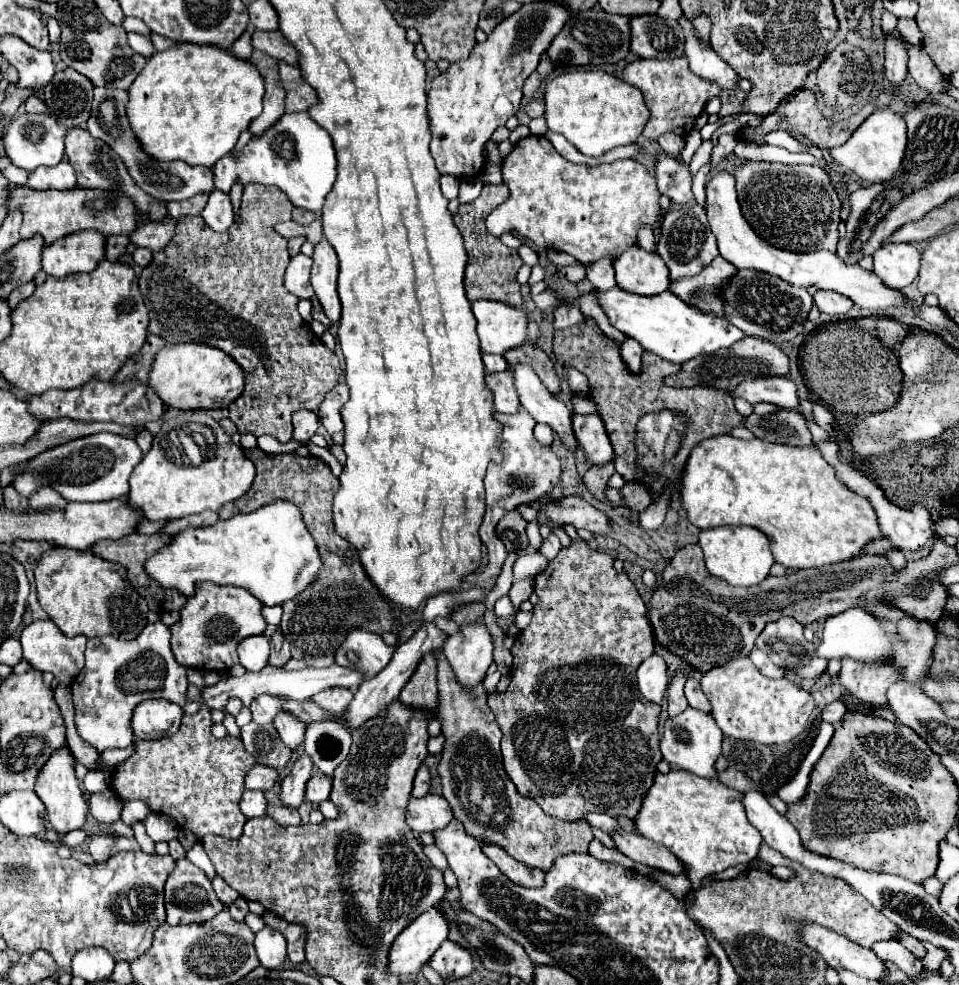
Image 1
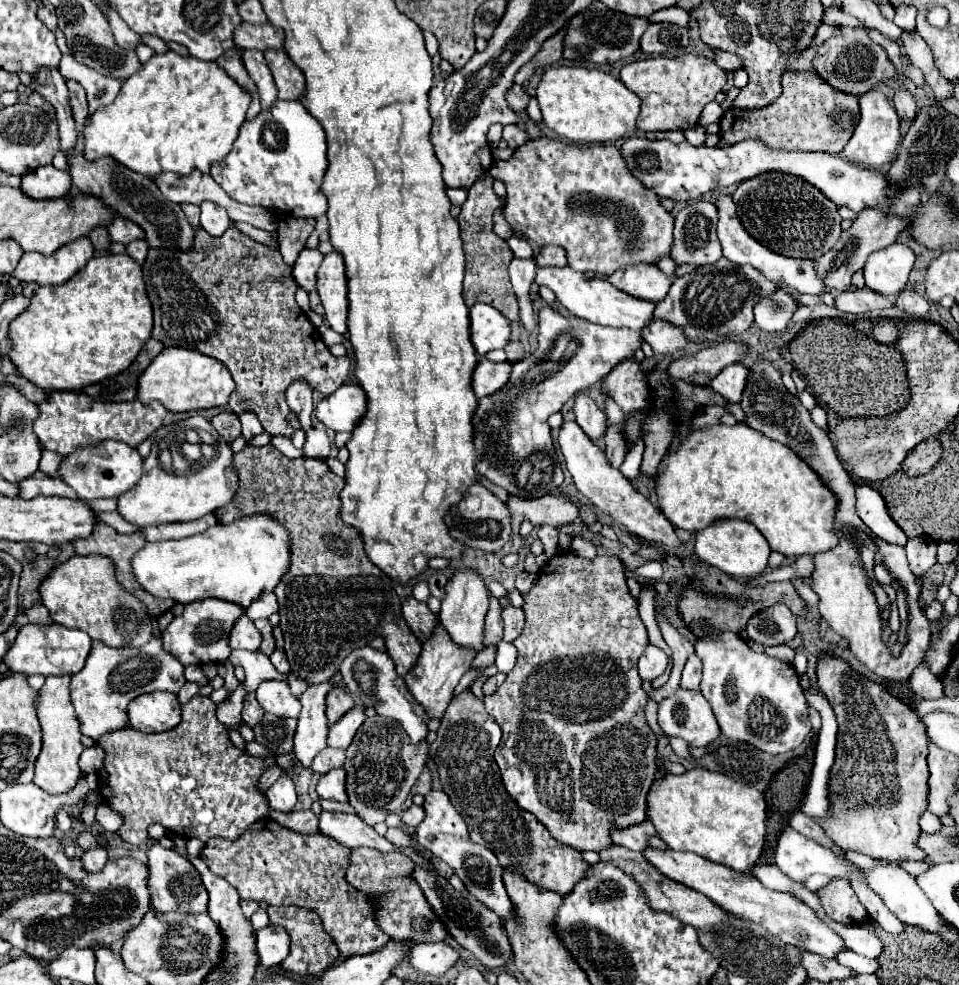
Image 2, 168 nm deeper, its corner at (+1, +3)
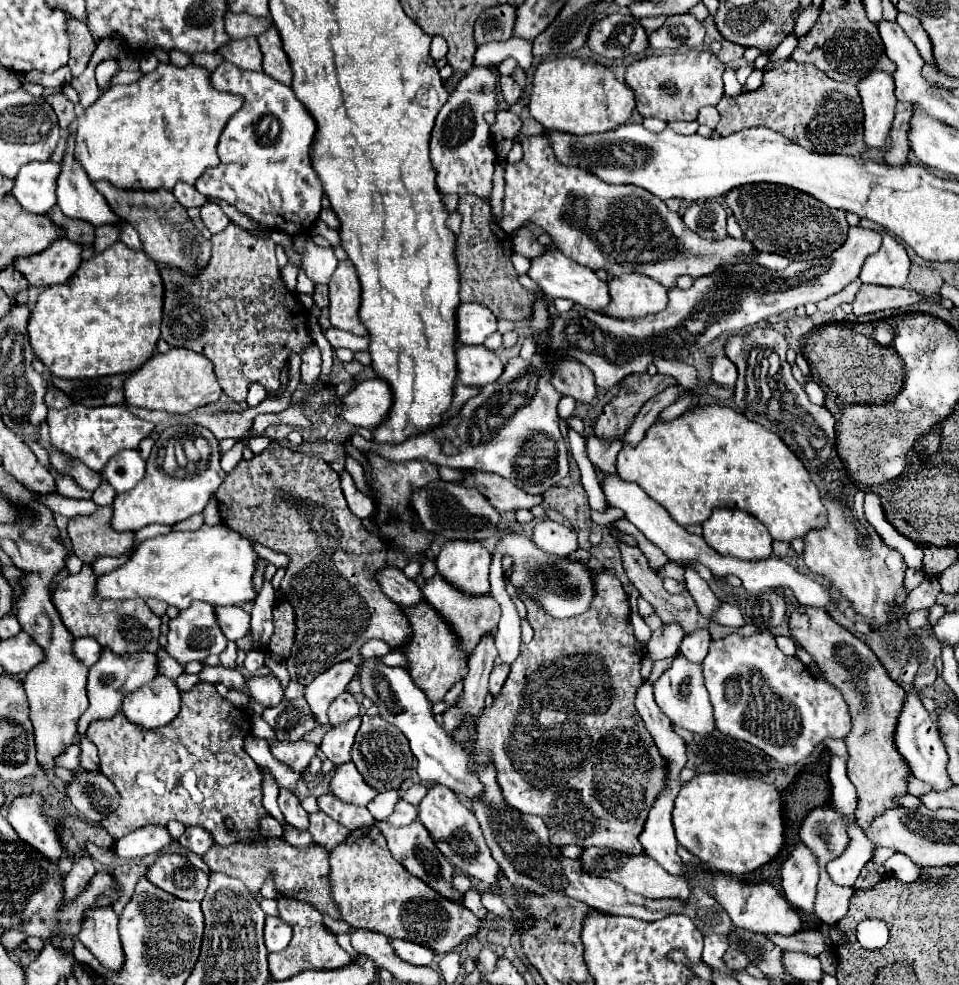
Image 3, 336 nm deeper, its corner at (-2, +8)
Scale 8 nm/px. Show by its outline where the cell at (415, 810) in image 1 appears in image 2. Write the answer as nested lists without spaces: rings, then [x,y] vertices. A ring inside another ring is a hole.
[[[412,804],[404,814],[402,814],[402,822],[406,822],[408,826],[418,826],[422,820],[424,820],[424,808],[422,806],[416,806],[416,804]]]

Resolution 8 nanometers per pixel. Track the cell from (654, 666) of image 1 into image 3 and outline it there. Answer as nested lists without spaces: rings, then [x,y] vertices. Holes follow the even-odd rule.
[[[663,623],[647,643],[647,655],[657,659],[667,659],[679,651],[679,643],[685,637],[685,629],[679,623]]]

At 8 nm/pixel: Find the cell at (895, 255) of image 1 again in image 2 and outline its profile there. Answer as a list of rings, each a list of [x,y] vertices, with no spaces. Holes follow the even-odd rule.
[[[894,242],[888,248],[872,252],[864,266],[866,288],[884,296],[896,296],[904,290],[914,260],[916,254],[902,242]]]

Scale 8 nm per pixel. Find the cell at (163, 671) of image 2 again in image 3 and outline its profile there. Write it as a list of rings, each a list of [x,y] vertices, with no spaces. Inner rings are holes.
[[[103,649],[101,659],[89,669],[89,683],[87,683],[87,695],[89,695],[89,707],[79,717],[79,735],[83,735],[91,721],[97,719],[111,719],[121,711],[123,695],[135,691],[143,683],[157,677],[157,655],[151,653],[135,653],[135,655],[115,655],[107,649]]]

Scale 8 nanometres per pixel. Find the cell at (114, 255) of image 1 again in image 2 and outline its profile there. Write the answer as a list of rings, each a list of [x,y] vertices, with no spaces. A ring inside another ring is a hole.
[[[94,228],[94,232],[90,232],[88,238],[90,238],[90,242],[94,244],[94,250],[96,250],[98,254],[108,252],[110,236],[108,236],[108,230],[106,230],[106,228]]]

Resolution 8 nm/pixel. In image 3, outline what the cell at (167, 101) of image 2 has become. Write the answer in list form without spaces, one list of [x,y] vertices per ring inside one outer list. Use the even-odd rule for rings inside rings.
[[[159,63],[155,71],[145,73],[137,83],[113,85],[91,107],[83,109],[77,117],[75,159],[93,183],[109,181],[119,189],[157,191],[163,183],[171,183],[171,187],[175,187],[177,181],[193,185],[205,169],[219,163],[219,157],[215,155],[215,141],[219,141],[219,133],[223,133],[229,115],[241,105],[243,99],[239,99],[239,95],[211,91],[211,85],[207,83],[207,69],[197,65],[181,69]]]

